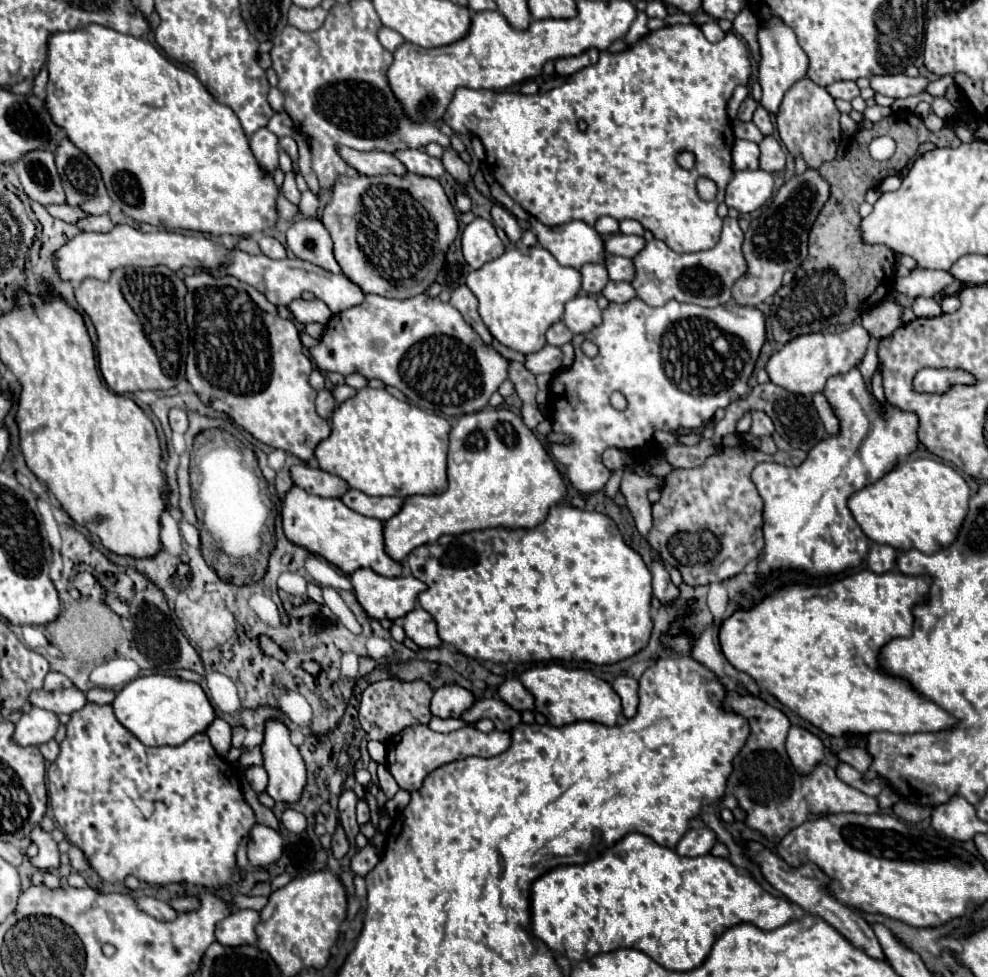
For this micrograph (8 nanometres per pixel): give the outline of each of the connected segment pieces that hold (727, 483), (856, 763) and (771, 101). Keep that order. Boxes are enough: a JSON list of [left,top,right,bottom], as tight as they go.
[[646,435,806,585],[836,747,870,773],[758,19,808,115]]

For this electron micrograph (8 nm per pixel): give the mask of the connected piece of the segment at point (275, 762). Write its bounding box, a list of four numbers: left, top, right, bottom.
[262,721,306,803]

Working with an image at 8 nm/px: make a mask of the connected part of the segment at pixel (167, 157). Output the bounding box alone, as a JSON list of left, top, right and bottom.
[44,23,278,235]

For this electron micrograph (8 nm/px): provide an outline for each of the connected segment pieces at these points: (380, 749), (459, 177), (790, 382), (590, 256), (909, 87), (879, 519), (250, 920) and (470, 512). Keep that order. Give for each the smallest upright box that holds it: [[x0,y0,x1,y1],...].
[[368,741,386,763],[442,149,470,183],[766,325,870,395],[530,219,604,269],[870,73,929,97],[848,457,970,553],[216,909,260,947],[384,409,566,561]]

